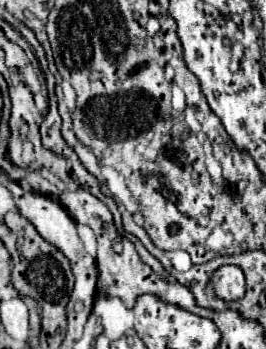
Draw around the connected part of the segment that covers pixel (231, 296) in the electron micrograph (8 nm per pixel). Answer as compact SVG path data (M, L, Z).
M220 266L212 276L214 294L226 302L240 300L246 292L246 282L240 266Z

